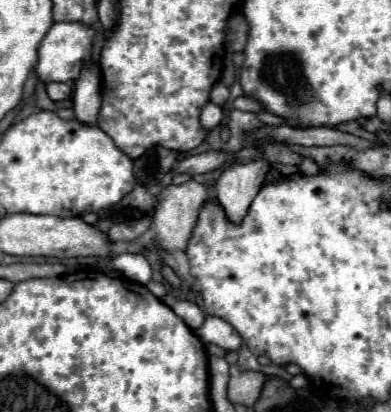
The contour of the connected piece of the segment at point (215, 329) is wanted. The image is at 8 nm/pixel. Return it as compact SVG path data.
M215 316L205 318L205 324L197 330L197 336L205 344L217 344L223 350L231 350L231 352L237 352L243 346L243 338L239 336L239 332L235 332L231 324Z

